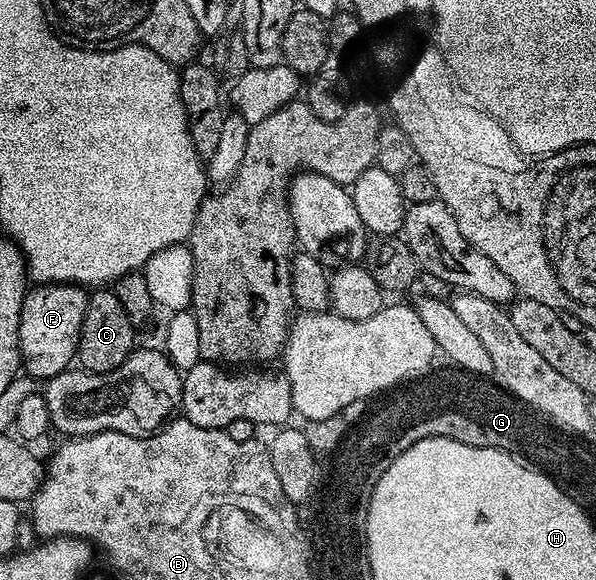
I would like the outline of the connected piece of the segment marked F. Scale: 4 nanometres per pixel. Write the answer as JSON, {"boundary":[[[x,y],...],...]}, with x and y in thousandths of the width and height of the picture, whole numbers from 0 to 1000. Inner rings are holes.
{"boundary":[[[70,490],[44,502],[32,562],[32,603],[35,634],[57,657],[84,655],[111,640],[121,629],[116,626],[124,626],[149,512],[151,505],[133,490]]]}

